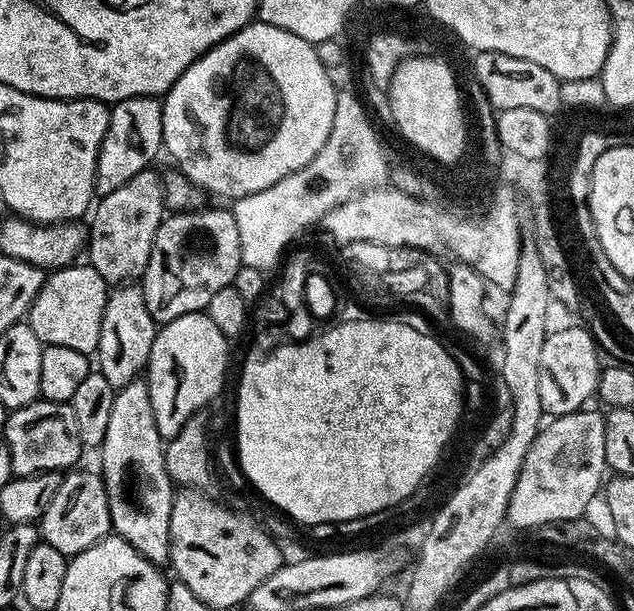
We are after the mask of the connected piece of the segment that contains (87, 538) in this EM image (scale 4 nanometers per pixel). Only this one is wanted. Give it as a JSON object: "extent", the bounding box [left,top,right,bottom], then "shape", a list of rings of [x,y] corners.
{"extent":[39,471,113,559],"shape":[[[69,471],[62,476],[61,485],[39,522],[39,533],[44,544],[55,547],[55,551],[62,553],[66,559],[76,557],[77,554],[87,551],[87,547],[110,536],[113,527],[105,482],[100,472],[77,472]]]}

